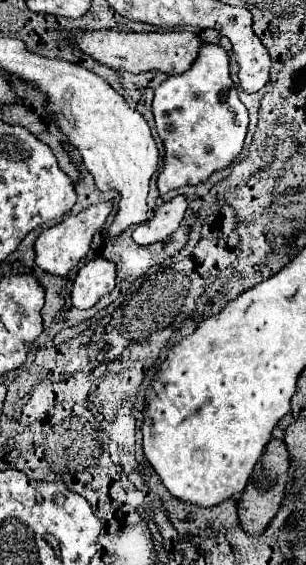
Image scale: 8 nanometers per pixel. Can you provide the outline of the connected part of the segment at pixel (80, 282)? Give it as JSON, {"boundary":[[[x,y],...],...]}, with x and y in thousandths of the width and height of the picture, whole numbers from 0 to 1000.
{"boundary":[[[314,455],[255,476],[235,504],[235,540],[255,547],[294,547],[327,526],[373,512],[379,483],[373,465]]]}

